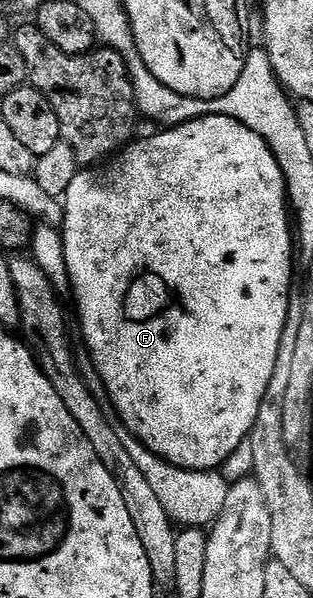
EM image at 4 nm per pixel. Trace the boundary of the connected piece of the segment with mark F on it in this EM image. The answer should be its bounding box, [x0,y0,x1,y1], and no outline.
[59,114,295,470]

